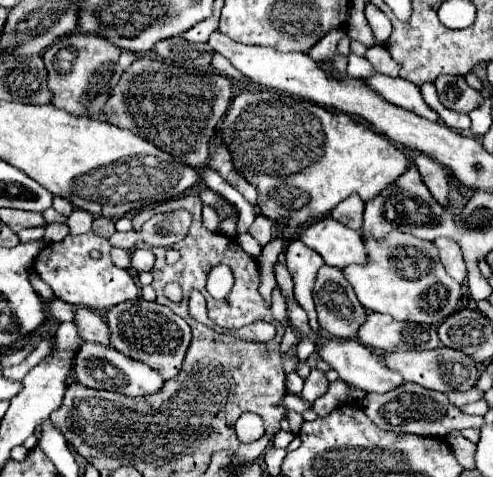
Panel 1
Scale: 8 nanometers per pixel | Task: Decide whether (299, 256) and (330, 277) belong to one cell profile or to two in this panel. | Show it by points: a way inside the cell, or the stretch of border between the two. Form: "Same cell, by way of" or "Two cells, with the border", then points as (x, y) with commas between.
Two cells, with the border (325, 265), (321, 266), (317, 272), (313, 288), (313, 300), (319, 324), (327, 336)

